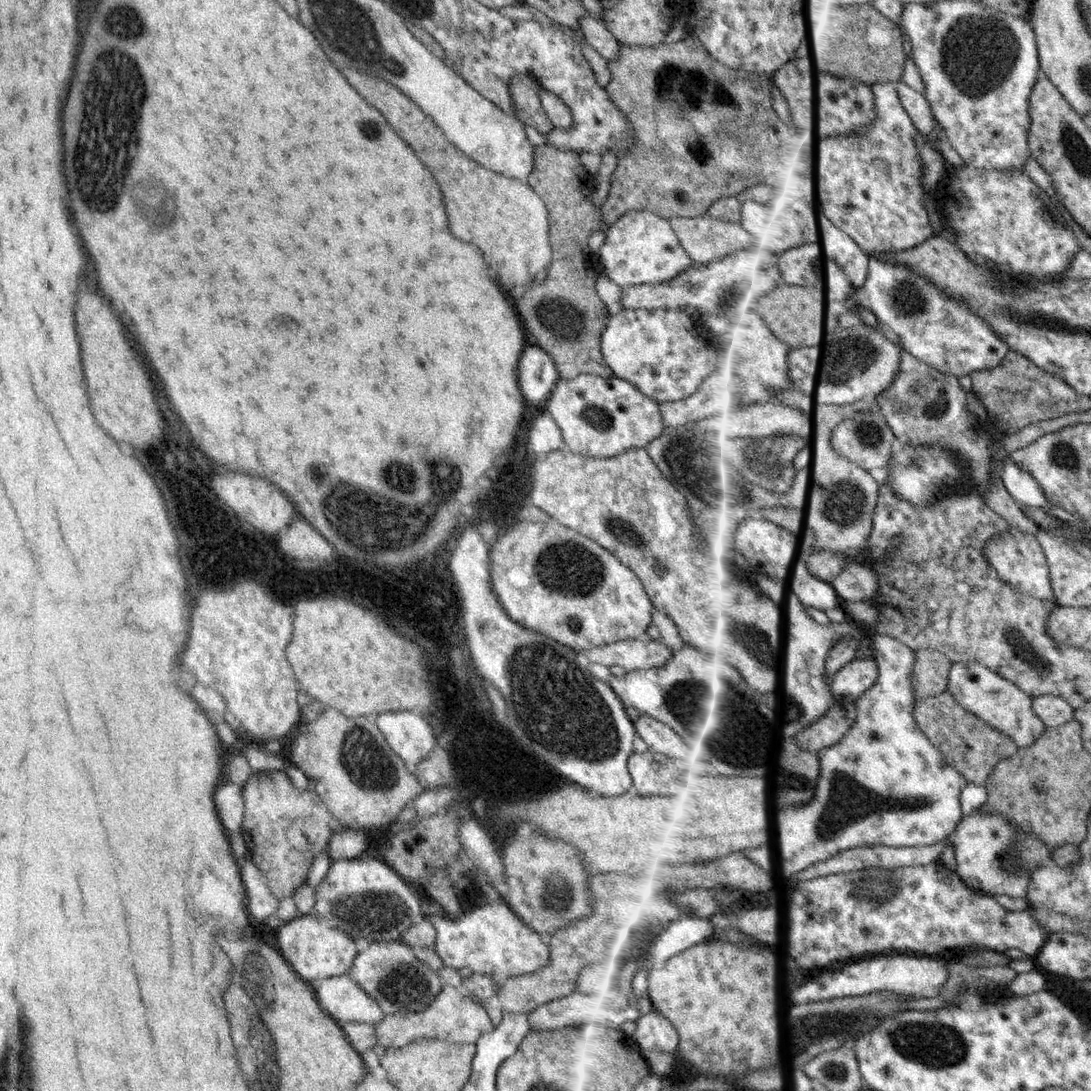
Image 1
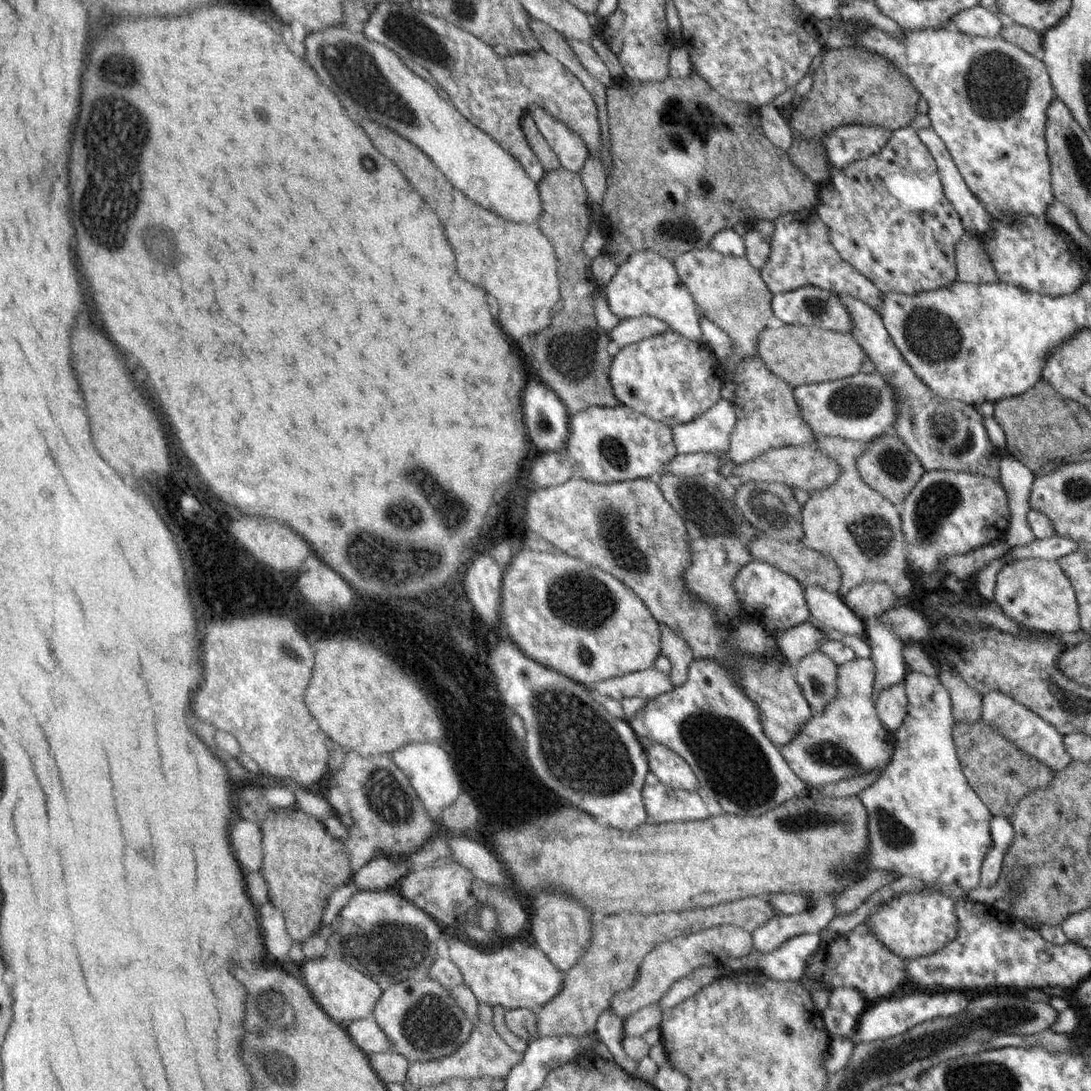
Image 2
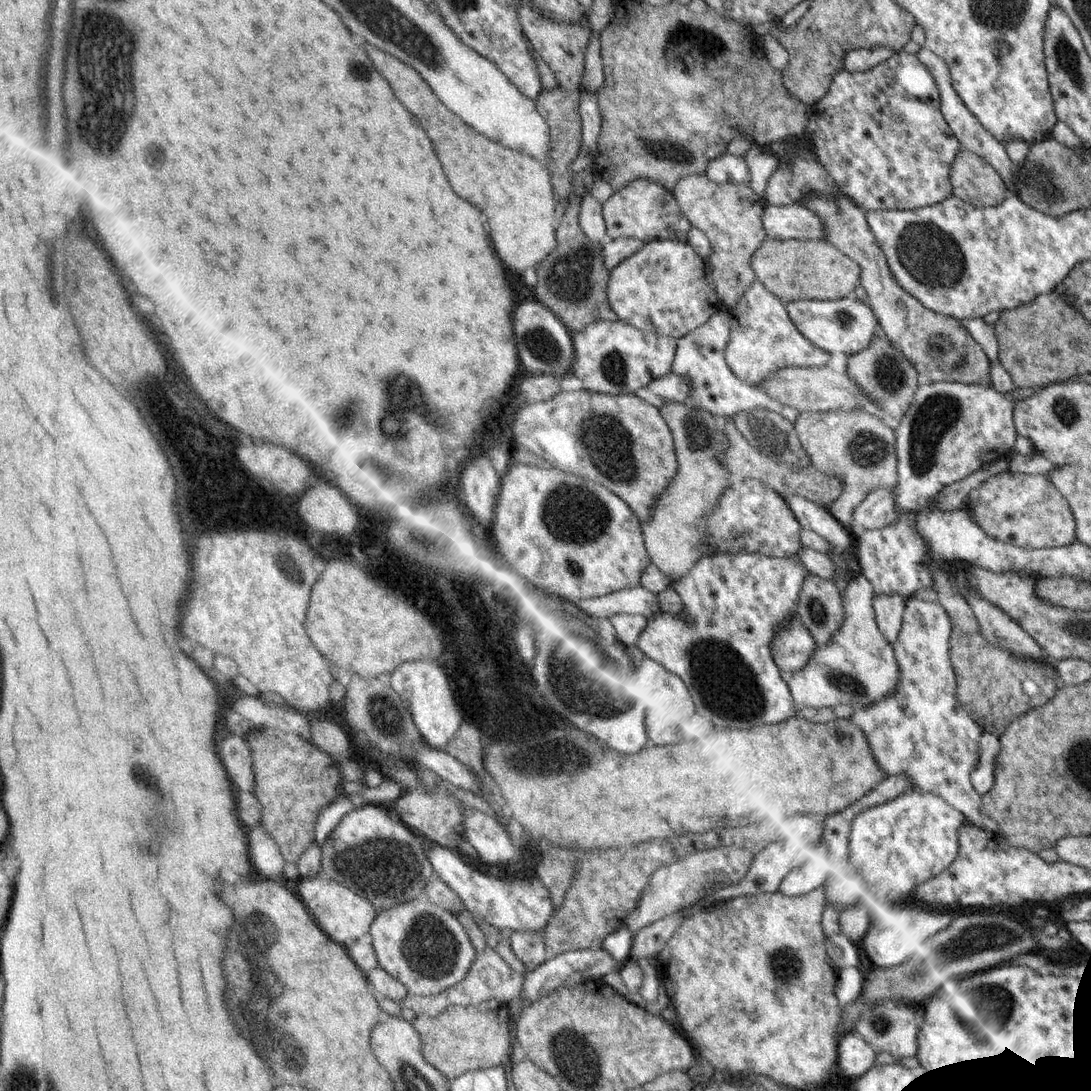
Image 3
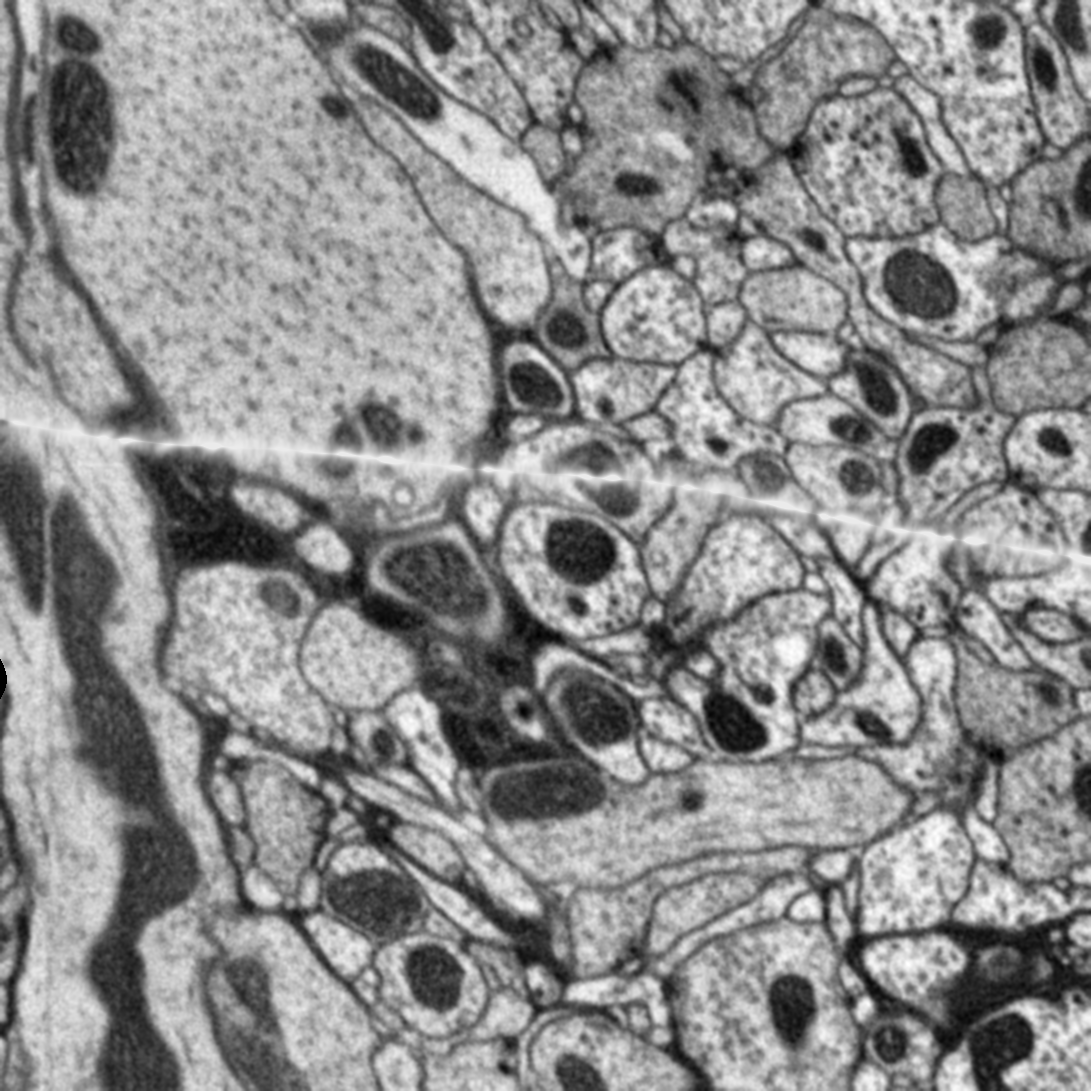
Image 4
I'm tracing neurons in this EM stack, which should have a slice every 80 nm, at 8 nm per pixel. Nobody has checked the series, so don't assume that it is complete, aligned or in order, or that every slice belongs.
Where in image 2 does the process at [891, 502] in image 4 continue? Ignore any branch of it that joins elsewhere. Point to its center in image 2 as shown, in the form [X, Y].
[867, 600]

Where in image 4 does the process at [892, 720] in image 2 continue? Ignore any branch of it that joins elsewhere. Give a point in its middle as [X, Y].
[899, 633]

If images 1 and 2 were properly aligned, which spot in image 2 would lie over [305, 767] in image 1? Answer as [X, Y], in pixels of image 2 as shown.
[327, 808]

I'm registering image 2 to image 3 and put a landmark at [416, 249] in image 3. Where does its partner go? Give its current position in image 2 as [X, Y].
[421, 333]

